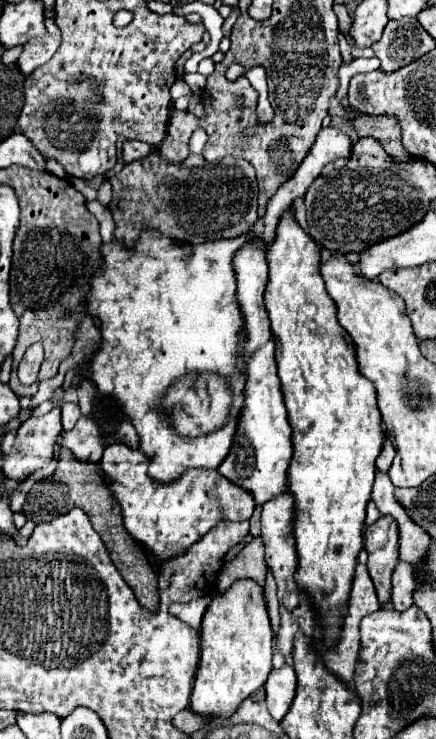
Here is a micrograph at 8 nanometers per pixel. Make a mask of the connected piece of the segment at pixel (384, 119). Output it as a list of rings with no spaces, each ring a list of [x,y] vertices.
[[[357,116],[353,128],[359,134],[359,138],[363,138],[363,136],[375,138],[383,146],[383,150],[397,162],[411,160],[411,156],[401,146],[401,128],[397,124],[397,118],[393,118],[393,116],[391,118],[389,116]]]

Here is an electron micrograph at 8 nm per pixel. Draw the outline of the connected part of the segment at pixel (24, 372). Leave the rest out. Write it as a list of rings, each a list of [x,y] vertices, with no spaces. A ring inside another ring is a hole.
[[[34,343],[25,352],[17,370],[17,375],[21,384],[22,379],[26,379],[25,384],[32,384],[37,380],[37,375],[43,360],[44,349],[42,345]]]

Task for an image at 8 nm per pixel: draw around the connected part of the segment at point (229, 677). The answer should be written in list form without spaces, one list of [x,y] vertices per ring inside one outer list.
[[[239,580],[227,592],[215,594],[213,602],[209,604],[209,608],[203,616],[201,660],[199,660],[199,670],[195,676],[189,708],[201,716],[229,718],[245,698],[249,698],[255,690],[259,690],[265,684],[267,674],[273,668],[271,656],[273,656],[273,630],[269,626],[269,614],[267,614],[267,606],[265,606],[263,588],[257,582]]]

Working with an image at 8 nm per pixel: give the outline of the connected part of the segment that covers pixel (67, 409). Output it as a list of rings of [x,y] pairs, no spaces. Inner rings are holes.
[[[63,404],[61,406],[61,424],[63,424],[63,430],[71,430],[75,426],[75,422],[79,420],[81,412],[79,412],[79,406],[77,404]]]

